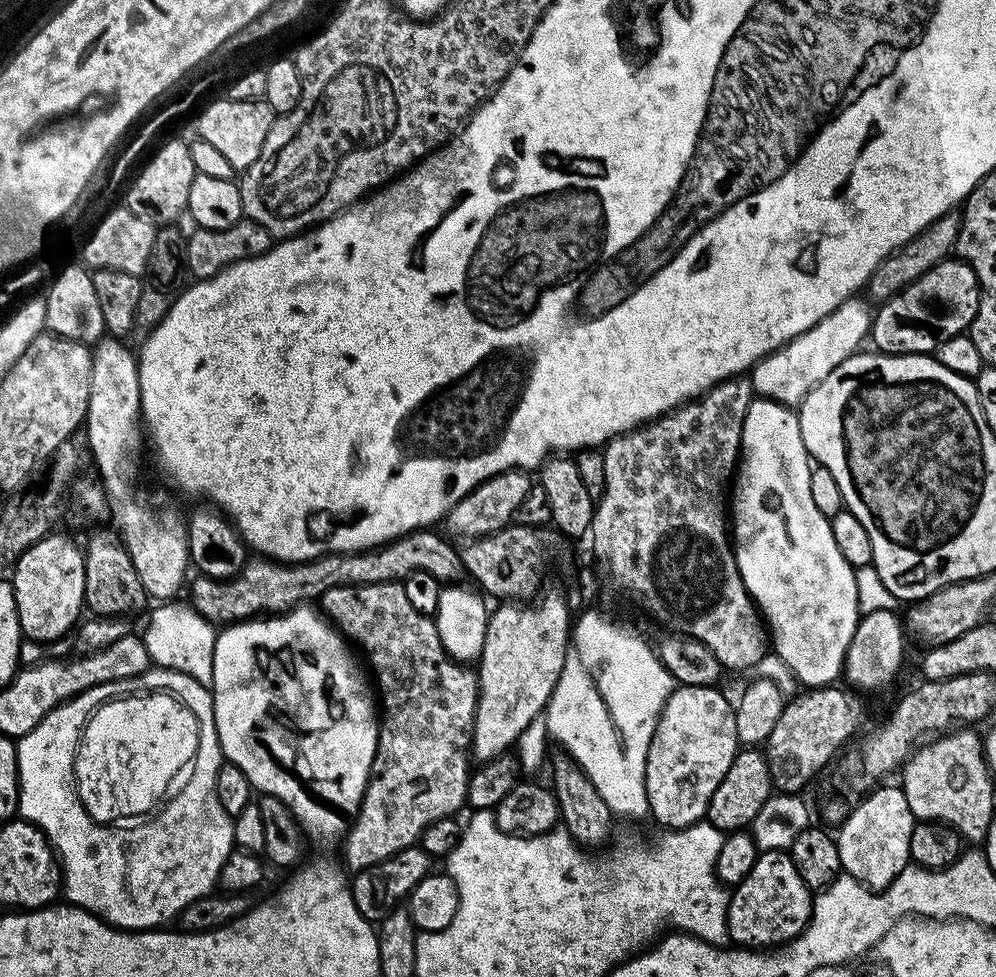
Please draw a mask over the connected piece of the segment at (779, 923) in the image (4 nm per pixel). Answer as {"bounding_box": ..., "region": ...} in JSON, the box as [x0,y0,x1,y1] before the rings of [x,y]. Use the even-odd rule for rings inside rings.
{"bounding_box":[728,851,814,950],"region":[[[761,851],[750,874],[731,889],[728,898],[728,940],[753,950],[771,950],[800,935],[812,919],[814,892],[802,880],[789,853]]]}

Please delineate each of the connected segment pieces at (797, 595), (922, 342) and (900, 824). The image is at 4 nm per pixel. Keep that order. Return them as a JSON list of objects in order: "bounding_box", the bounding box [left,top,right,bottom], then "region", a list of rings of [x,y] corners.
[{"bounding_box":[730,398,862,688],"region":[[[763,398],[753,399],[752,405],[748,408],[748,413],[742,426],[742,438],[740,439],[741,457],[738,461],[738,471],[735,473],[735,483],[740,483],[740,488],[733,487],[730,492],[730,520],[734,525],[734,547],[736,549],[736,561],[738,570],[742,574],[742,582],[746,590],[752,596],[757,609],[770,633],[770,644],[774,649],[775,655],[779,656],[780,661],[791,670],[793,677],[800,680],[808,688],[819,688],[831,685],[841,679],[844,670],[844,655],[850,646],[850,638],[854,638],[854,630],[858,626],[862,615],[860,608],[860,588],[856,585],[857,569],[848,564],[846,558],[842,556],[837,542],[832,533],[832,521],[829,517],[814,506],[814,498],[810,494],[810,474],[813,465],[806,446],[802,442],[802,430],[800,429],[799,415],[789,405],[779,404],[773,400]]]},{"bounding_box":[870,258,980,356],"region":[[[959,258],[946,259],[875,309],[870,329],[871,347],[885,356],[935,353],[942,342],[967,333],[979,305],[980,283],[972,267]]]},{"bounding_box":[834,787,916,890],"region":[[[903,787],[879,788],[873,789],[872,794],[847,813],[834,838],[842,870],[873,890],[887,888],[902,870],[909,867],[910,836],[916,823]]]}]

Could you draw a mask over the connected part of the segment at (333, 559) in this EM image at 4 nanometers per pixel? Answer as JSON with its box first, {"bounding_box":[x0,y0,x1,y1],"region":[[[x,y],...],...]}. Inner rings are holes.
{"bounding_box":[190,528,465,626],"region":[[[420,528],[416,532],[407,532],[388,544],[367,548],[364,552],[335,552],[301,564],[282,564],[279,560],[269,560],[256,554],[245,559],[242,570],[230,580],[193,575],[190,580],[190,603],[209,623],[227,626],[267,615],[278,616],[301,605],[311,605],[319,601],[320,596],[326,594],[326,590],[334,590],[338,586],[403,582],[418,570],[434,574],[434,578],[441,582],[459,581],[459,576],[463,577],[465,571],[457,545],[452,545],[451,539],[443,540],[438,533],[432,531],[436,530]]]}

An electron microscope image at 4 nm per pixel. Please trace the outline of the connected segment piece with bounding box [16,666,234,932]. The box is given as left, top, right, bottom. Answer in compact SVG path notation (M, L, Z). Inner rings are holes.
M153 667L134 678L106 682L102 686L96 686L78 694L73 700L60 704L53 712L46 714L42 722L30 734L19 737L16 745L18 754L18 774L20 775L20 806L19 815L29 824L44 831L44 836L52 847L56 849L56 855L62 869L62 896L67 903L85 908L87 912L93 912L99 920L113 928L130 932L143 932L156 930L167 920L175 921L180 912L190 902L209 895L217 887L220 879L220 871L227 856L234 851L233 841L233 817L228 816L226 810L219 801L217 790L217 778L224 759L221 743L218 742L217 724L214 722L213 696L211 689L200 685L192 677L184 673L175 672L174 669ZM152 686L168 686L174 692L178 692L186 702L192 704L196 716L201 722L200 756L198 756L198 768L194 772L194 778L190 778L188 788L182 792L180 798L172 798L172 806L166 814L150 814L148 808L140 810L140 816L136 820L130 820L136 828L122 828L124 832L108 832L96 828L86 814L80 810L80 804L76 802L76 796L80 796L78 776L76 768L70 766L72 748L76 740L78 726L86 718L86 712L98 704L102 698L112 696L120 690L136 688L152 688Z

